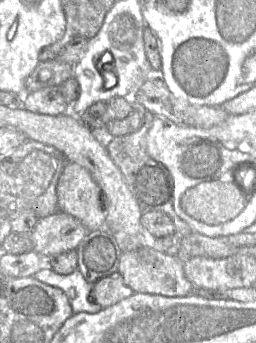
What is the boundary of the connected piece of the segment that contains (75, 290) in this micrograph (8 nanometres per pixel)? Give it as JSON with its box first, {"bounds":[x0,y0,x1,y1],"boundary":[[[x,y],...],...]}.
{"bounds":[33,266,103,314],"boundary":[[[44,266],[33,277],[61,289],[67,296],[74,314],[97,313],[103,309],[99,304],[88,300],[93,284],[88,283],[78,269],[69,275],[61,275]]]}

